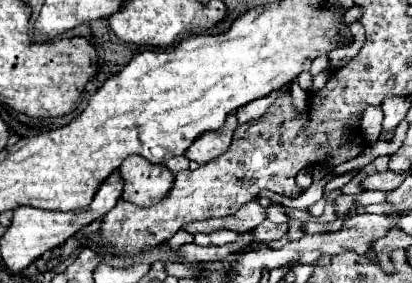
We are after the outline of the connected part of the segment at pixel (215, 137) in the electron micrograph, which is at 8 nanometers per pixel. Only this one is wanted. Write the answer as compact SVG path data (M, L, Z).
M228 115L226 123L218 131L210 131L210 133L202 135L202 139L196 139L196 143L186 151L186 157L190 161L196 161L198 165L204 165L204 163L220 157L224 151L228 151L236 125L238 125L236 117Z

